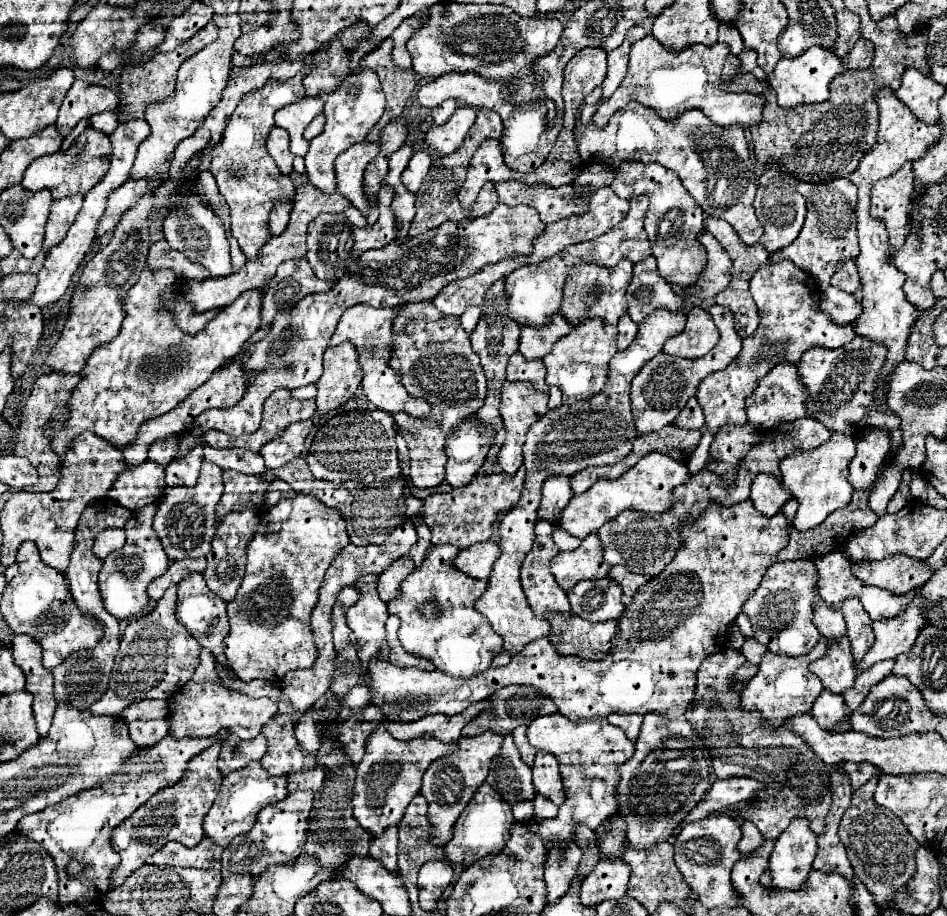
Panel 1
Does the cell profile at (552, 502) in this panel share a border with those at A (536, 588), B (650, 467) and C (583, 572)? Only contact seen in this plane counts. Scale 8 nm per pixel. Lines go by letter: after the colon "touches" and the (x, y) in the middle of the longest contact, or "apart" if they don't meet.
A: touches (547, 520)
B: touches (564, 508)
C: apart

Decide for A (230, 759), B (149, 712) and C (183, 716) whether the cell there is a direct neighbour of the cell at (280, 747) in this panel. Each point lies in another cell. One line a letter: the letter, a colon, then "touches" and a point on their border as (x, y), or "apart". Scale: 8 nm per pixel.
A: touches (266, 746)
B: apart
C: touches (267, 721)

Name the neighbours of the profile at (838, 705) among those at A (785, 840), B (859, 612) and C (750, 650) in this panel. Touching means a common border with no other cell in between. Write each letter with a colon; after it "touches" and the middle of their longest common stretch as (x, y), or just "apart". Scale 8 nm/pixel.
A: apart
B: apart
C: apart

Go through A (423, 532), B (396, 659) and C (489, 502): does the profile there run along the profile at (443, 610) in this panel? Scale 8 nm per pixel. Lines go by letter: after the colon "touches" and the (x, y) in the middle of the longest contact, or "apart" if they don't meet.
A: touches (424, 556)
B: touches (404, 648)
C: touches (447, 543)

